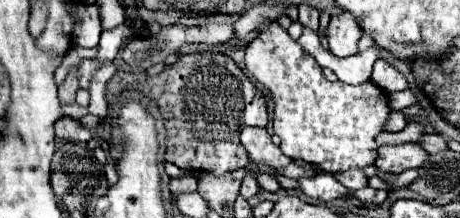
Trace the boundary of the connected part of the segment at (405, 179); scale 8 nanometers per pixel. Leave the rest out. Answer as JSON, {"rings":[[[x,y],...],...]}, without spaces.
{"rings":[[[412,168],[412,170],[406,170],[406,172],[402,172],[402,174],[398,174],[398,178],[396,176],[386,176],[384,172],[380,172],[378,174],[380,178],[384,178],[386,182],[390,182],[392,186],[396,186],[396,188],[404,188],[404,186],[410,186],[418,176],[420,176],[420,170],[418,168]]]}

